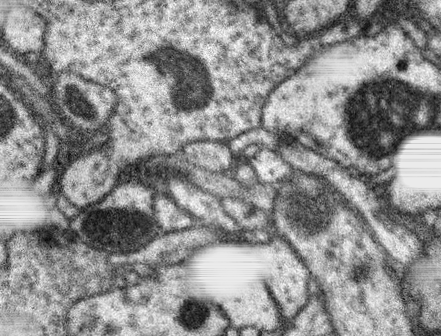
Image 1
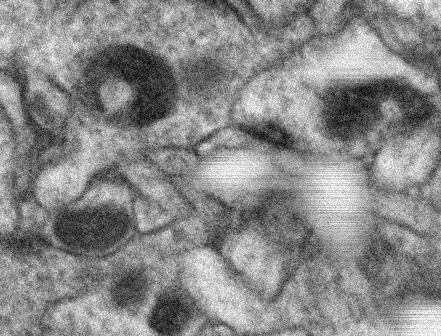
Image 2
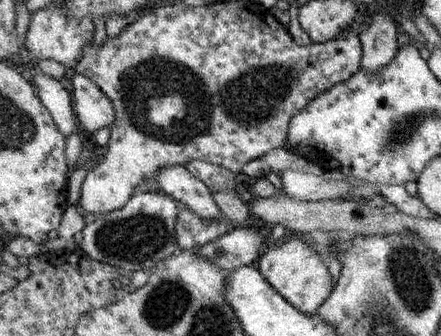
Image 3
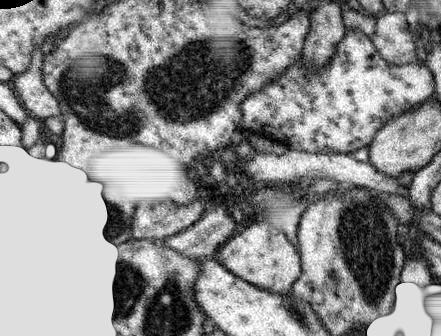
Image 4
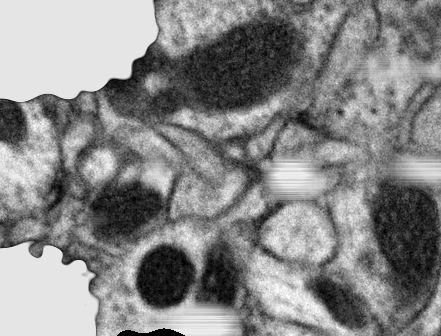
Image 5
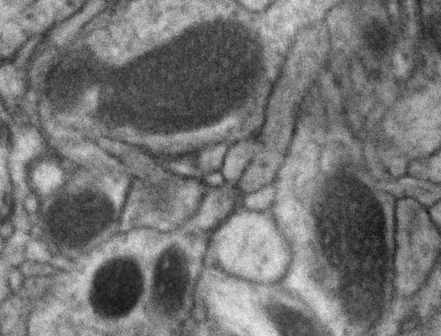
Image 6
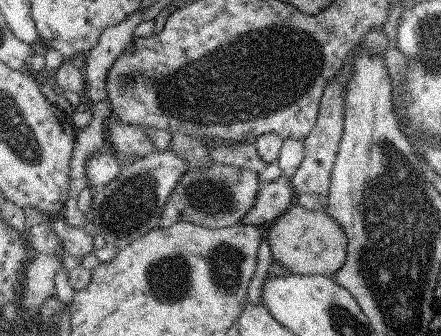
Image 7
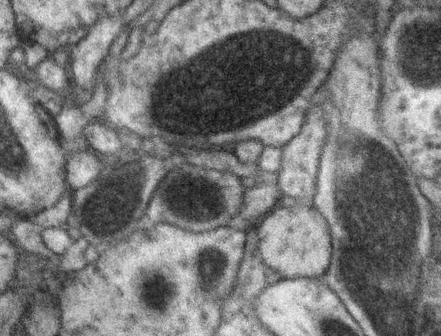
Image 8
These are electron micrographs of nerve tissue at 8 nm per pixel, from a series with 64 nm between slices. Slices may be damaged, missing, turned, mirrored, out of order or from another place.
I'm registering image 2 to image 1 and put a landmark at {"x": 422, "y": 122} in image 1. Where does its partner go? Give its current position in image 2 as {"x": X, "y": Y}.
{"x": 391, "y": 112}

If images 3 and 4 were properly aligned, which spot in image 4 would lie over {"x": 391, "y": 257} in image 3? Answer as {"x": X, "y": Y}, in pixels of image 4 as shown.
{"x": 345, "y": 230}

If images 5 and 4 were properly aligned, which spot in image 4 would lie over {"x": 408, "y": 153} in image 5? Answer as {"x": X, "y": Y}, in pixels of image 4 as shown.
{"x": 368, "y": 165}

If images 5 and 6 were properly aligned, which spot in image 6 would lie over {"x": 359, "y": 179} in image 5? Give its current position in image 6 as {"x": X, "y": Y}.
{"x": 307, "y": 190}

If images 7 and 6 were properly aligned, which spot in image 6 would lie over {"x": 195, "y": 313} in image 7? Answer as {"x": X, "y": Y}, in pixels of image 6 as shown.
{"x": 140, "y": 319}

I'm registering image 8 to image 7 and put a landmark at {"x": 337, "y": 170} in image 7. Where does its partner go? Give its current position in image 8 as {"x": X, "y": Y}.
{"x": 321, "y": 172}

